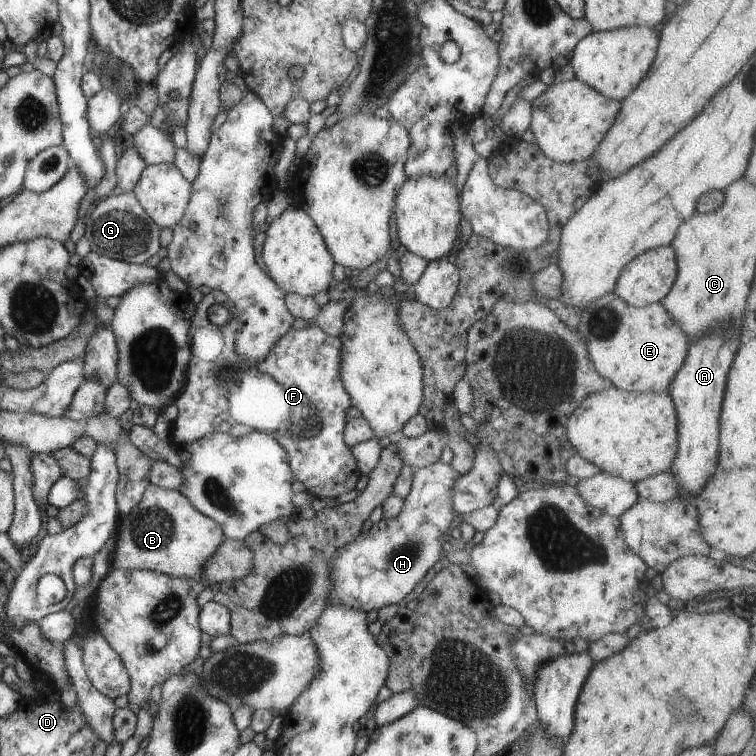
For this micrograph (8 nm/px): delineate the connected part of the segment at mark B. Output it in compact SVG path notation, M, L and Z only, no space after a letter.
M149 483L147 488L145 488L145 490L142 492L141 500L128 512L127 516L119 515L117 519L115 534L116 545L114 547L114 551L112 552L112 561L109 568L110 570L125 569L130 571L147 569L150 571L160 572L164 575L177 577L178 579L203 580L203 582L207 582L207 580L201 578L200 571L202 570L204 563L216 551L216 548L219 546L219 544L221 544L223 539L224 536L222 533L222 528L208 516L197 512L197 510L193 508L193 505L189 504L189 501L177 489L164 489L160 486Z

